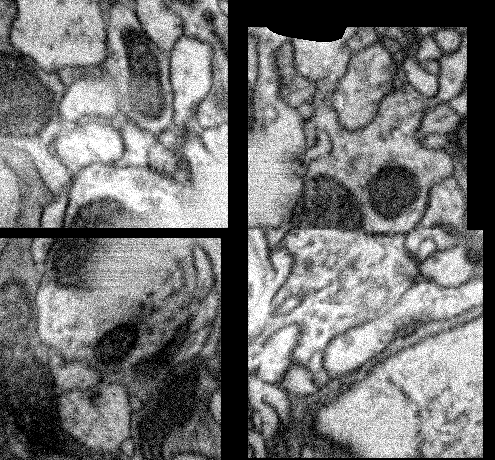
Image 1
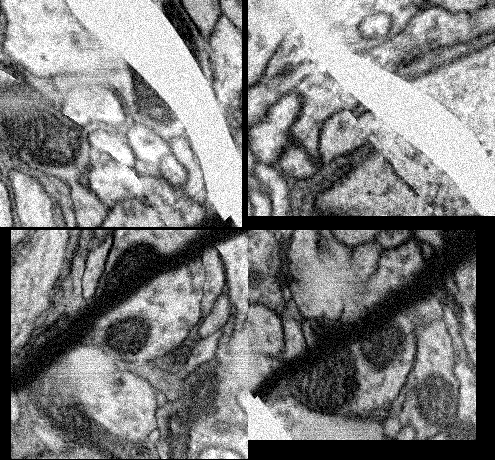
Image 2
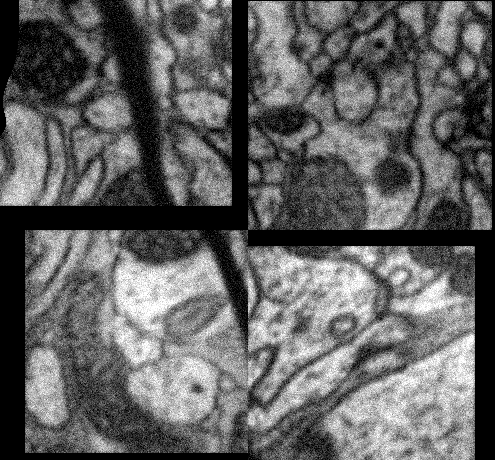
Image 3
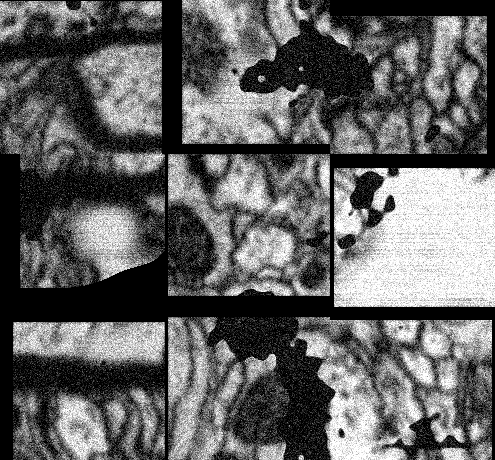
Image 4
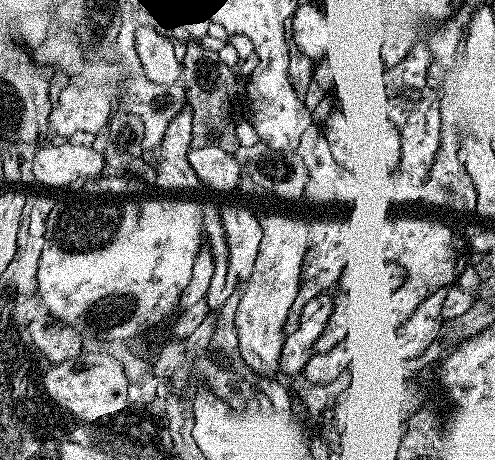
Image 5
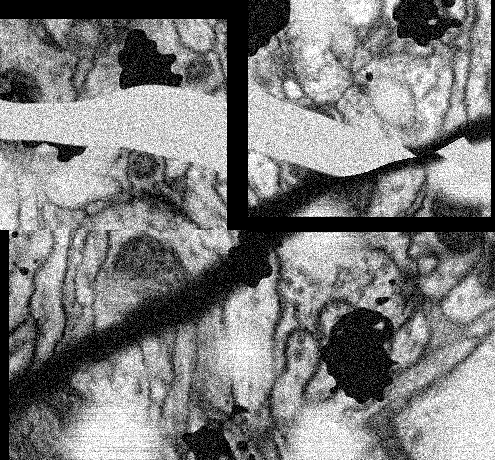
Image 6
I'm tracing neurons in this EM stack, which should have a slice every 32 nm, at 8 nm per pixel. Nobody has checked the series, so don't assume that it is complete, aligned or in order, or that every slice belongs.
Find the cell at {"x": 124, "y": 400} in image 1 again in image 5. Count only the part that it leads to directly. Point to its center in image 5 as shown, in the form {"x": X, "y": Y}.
{"x": 94, "y": 388}

